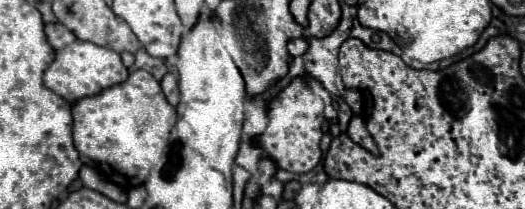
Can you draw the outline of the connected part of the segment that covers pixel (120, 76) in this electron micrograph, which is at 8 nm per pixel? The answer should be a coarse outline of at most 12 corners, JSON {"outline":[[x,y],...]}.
{"outline":[[47,24],[43,82],[69,102],[127,80],[117,52]]}

